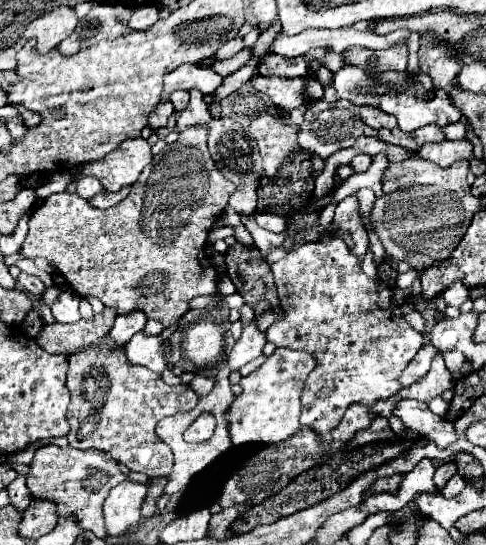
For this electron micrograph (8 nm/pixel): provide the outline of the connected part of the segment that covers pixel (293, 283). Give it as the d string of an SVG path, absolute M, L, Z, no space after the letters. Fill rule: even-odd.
M333 239L331 243L305 243L297 251L289 253L283 261L271 265L281 307L285 309L285 317L267 329L267 341L277 347L307 351L317 361L315 369L309 373L305 381L305 389L301 395L303 413L301 423L309 425L319 437L323 447L323 455L315 457L315 467L321 467L327 457L331 457L331 433L339 425L343 413L353 405L371 405L377 399L387 399L395 395L401 385L397 381L399 373L411 361L411 357L423 347L423 333L415 331L407 321L403 321L399 307L391 303L391 291L381 281L373 281L365 277L361 271L359 259L347 249L345 241Z

